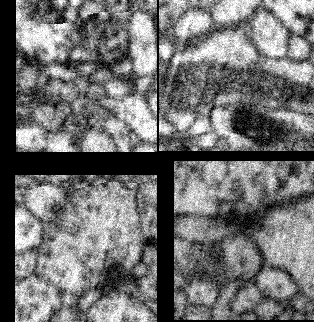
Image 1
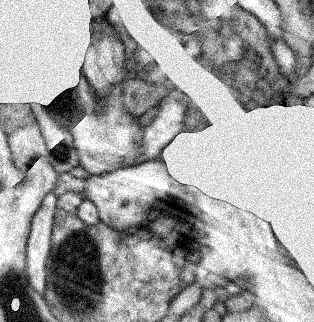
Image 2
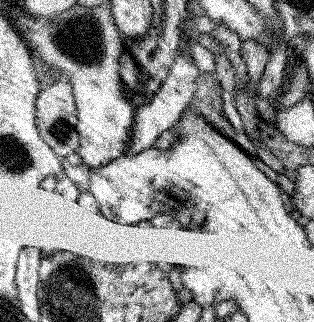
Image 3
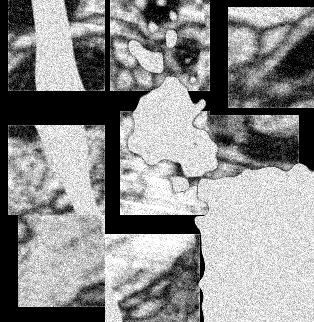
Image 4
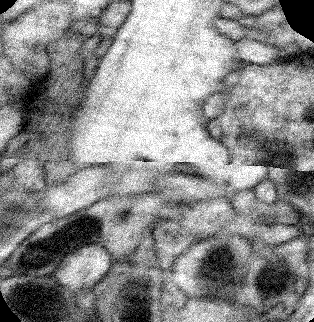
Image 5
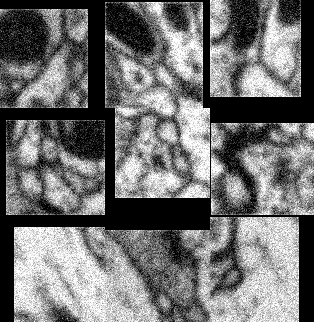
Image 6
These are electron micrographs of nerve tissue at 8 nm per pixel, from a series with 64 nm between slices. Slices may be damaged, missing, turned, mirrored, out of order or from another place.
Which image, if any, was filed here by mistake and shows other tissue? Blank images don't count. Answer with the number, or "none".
1

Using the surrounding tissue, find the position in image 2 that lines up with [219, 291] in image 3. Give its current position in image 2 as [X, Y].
[220, 276]

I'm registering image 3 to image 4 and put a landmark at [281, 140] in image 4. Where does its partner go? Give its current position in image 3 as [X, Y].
[150, 5]

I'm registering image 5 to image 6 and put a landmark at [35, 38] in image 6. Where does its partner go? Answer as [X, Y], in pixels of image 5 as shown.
[215, 262]

